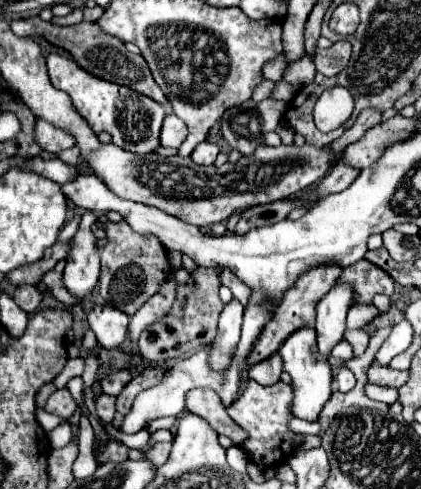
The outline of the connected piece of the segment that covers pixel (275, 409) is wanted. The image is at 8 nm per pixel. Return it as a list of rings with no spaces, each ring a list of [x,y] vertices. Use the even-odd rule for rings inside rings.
[[[248,381],[246,383],[246,389],[240,393],[240,397],[228,407],[228,415],[244,429],[248,431],[248,439],[246,443],[242,445],[242,449],[246,451],[246,455],[260,467],[264,469],[268,463],[266,463],[266,451],[272,451],[272,449],[278,449],[286,439],[294,439],[294,435],[286,429],[286,423],[290,417],[290,397],[292,397],[292,389],[290,385],[278,381],[270,387],[258,387],[256,381]]]

